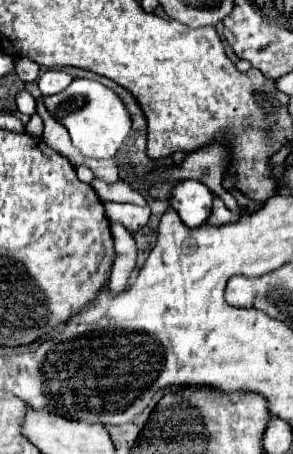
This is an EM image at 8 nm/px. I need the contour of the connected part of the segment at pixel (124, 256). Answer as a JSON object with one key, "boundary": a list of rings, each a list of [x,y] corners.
{"boundary":[[[112,223],[110,231],[114,237],[114,249],[116,249],[116,259],[110,273],[110,285],[114,291],[122,291],[126,287],[126,279],[130,271],[136,265],[136,245],[134,245],[132,233],[128,233],[124,225]]]}

